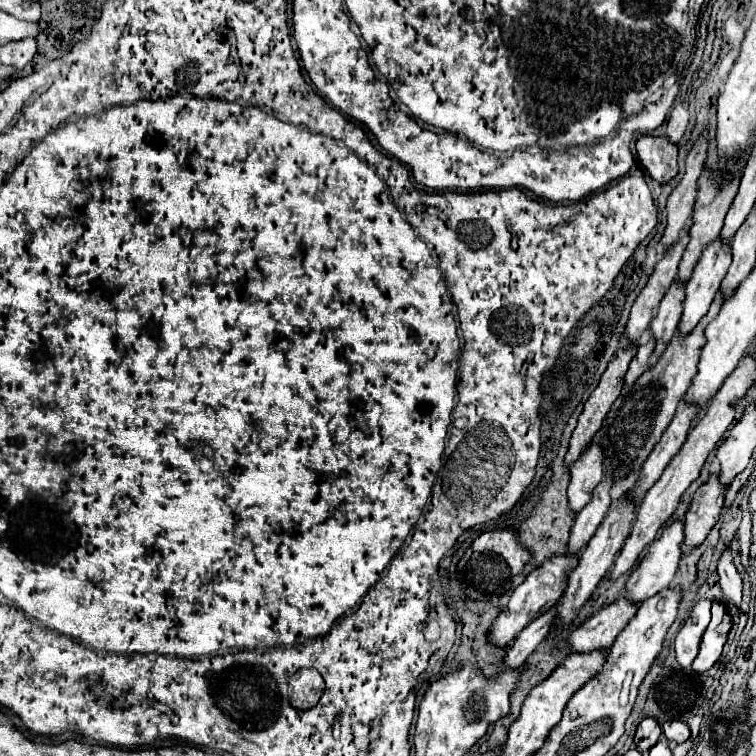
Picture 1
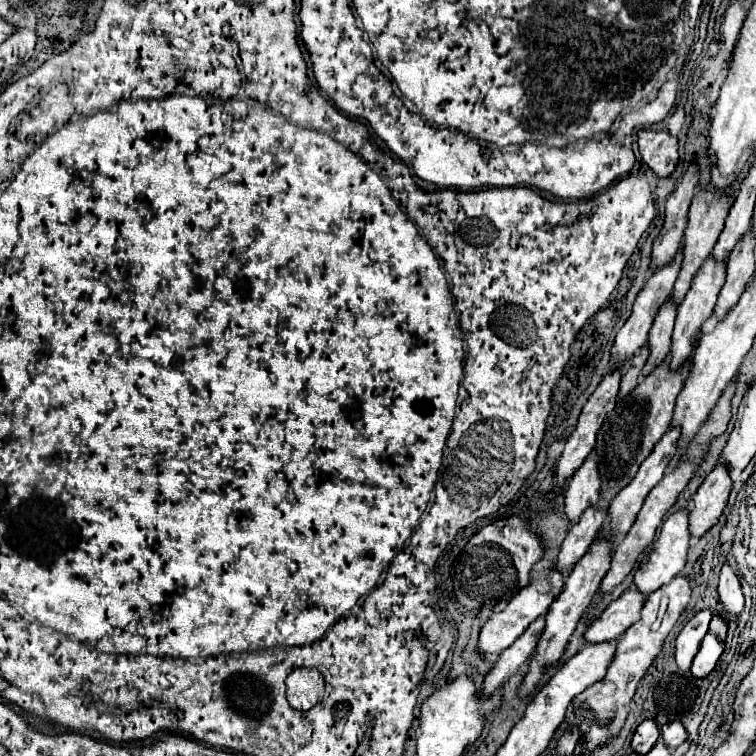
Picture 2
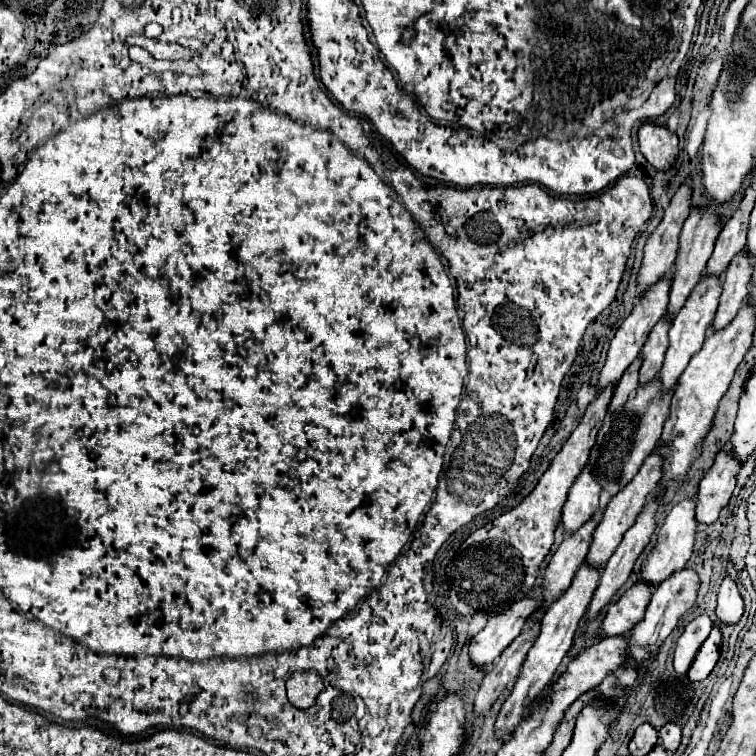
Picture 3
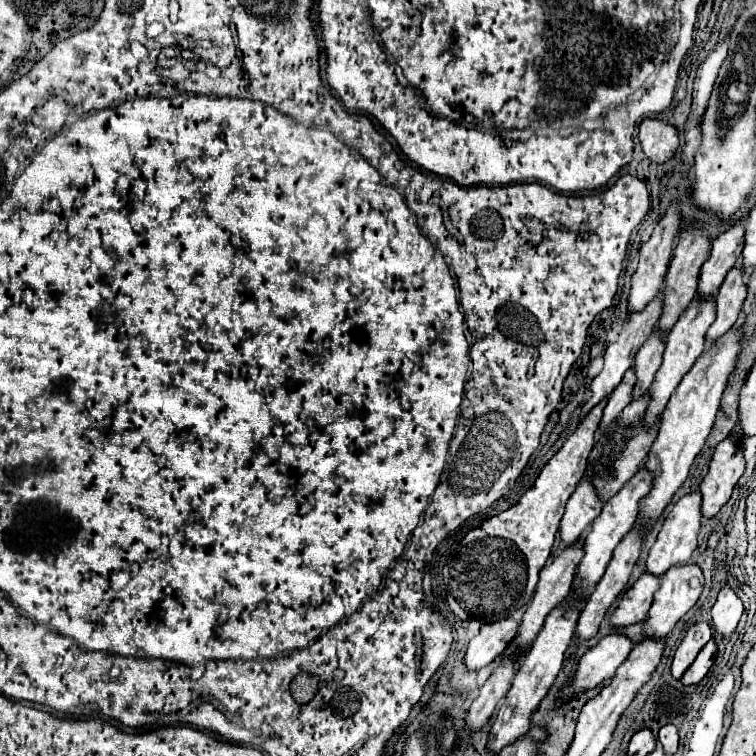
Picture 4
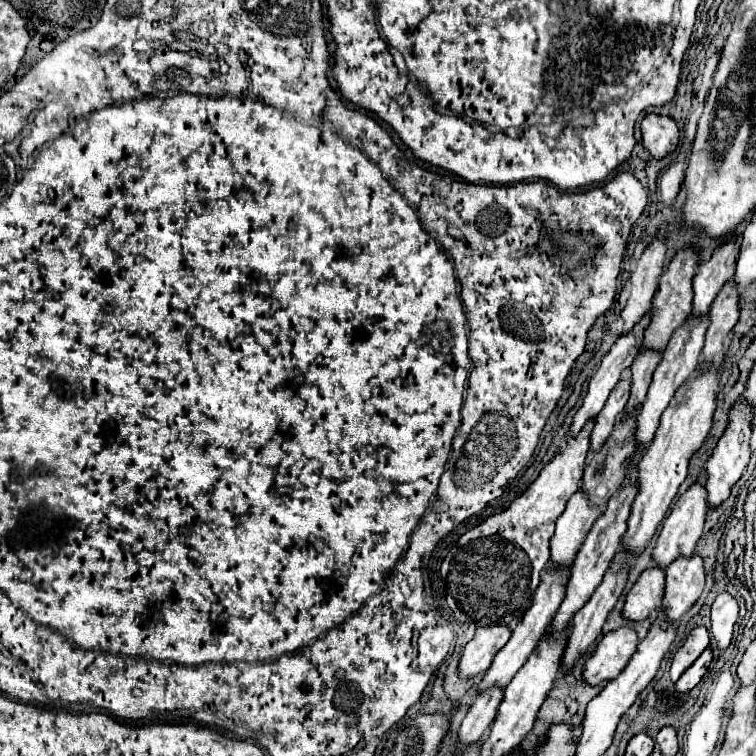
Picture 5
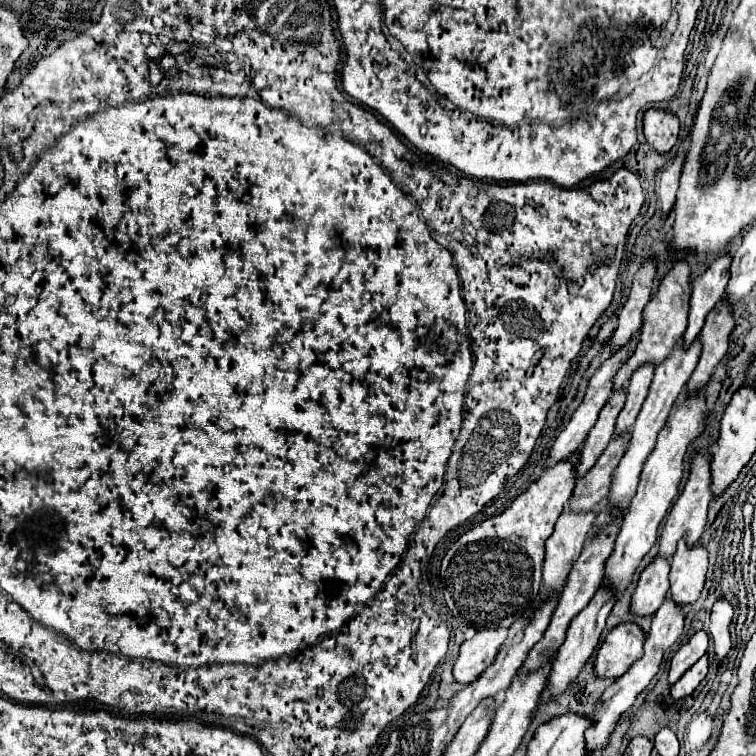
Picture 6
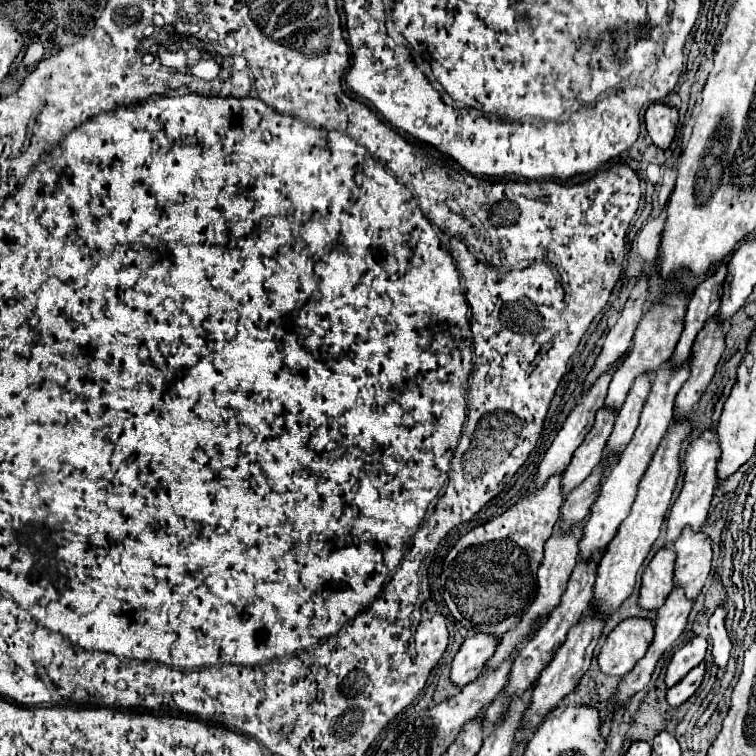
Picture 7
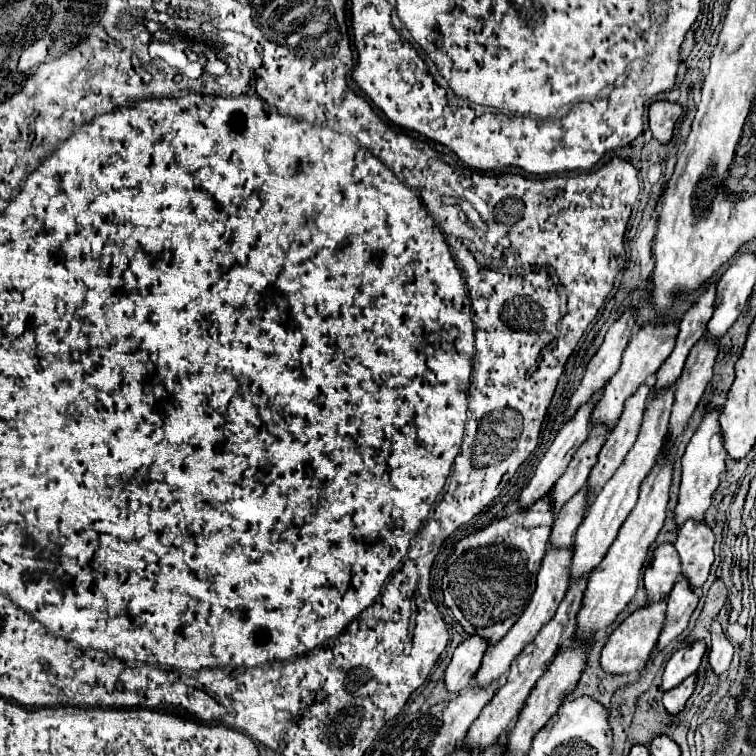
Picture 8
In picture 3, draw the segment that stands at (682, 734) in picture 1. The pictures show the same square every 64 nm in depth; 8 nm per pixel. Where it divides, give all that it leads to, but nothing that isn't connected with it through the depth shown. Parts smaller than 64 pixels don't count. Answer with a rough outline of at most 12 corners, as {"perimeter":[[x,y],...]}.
{"perimeter":[[676,724],[660,728],[662,746],[668,752],[676,752],[682,728]]}

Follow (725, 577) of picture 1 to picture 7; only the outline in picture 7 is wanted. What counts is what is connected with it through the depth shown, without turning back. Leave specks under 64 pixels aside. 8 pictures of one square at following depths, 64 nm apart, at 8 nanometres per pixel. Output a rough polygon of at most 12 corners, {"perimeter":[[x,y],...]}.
{"perimeter":[[720,606],[708,622],[712,658],[718,668],[728,664],[732,644]]}

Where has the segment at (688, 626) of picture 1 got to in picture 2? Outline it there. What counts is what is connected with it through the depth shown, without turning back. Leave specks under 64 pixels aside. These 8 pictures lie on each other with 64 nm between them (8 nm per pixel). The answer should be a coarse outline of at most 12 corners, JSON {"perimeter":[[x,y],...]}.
{"perimeter":[[700,610],[676,638],[676,664],[690,664],[708,632],[710,610]]}

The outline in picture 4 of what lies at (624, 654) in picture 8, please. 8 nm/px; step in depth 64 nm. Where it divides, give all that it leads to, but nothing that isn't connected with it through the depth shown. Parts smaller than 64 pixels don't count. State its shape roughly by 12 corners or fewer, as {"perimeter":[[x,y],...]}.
{"perimeter":[[608,634],[578,662],[570,698],[610,680],[632,652],[626,634]]}

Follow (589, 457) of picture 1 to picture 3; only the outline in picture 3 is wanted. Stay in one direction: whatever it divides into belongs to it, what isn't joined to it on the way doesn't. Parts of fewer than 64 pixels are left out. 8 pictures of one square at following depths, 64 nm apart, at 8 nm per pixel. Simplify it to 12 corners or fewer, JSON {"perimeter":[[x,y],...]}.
{"perimeter":[[584,468],[562,510],[566,534],[600,508],[600,486]]}

